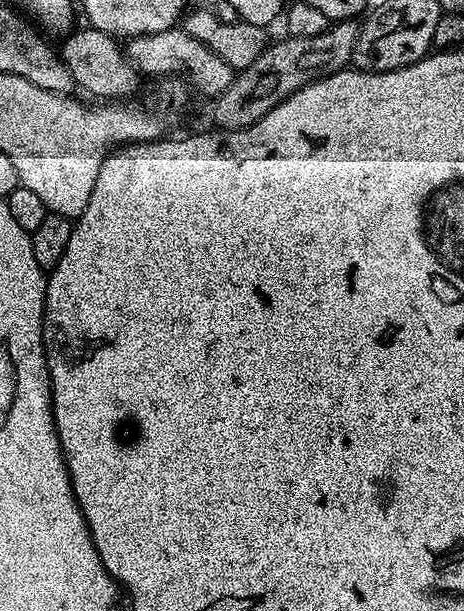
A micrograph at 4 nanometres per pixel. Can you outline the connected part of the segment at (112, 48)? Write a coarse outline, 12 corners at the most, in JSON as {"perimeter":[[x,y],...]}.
{"perimeter":[[89,26],[61,41],[75,85],[106,102],[140,74],[115,37]]}

